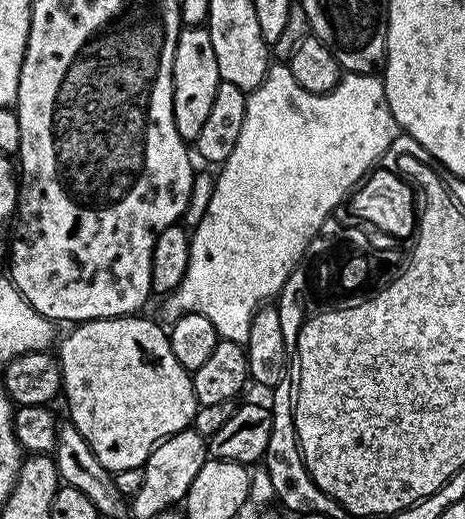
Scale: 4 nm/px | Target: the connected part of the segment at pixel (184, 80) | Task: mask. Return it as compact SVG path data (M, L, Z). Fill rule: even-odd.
M207 26L184 27L174 49L172 108L174 125L186 141L195 141L198 133L202 133L202 125L214 105L214 93L218 93L220 82L218 60L214 58L214 44L210 42Z

